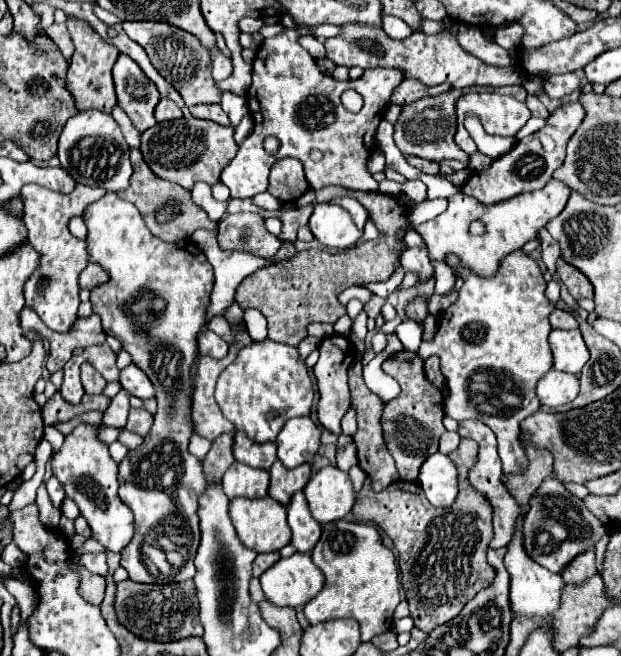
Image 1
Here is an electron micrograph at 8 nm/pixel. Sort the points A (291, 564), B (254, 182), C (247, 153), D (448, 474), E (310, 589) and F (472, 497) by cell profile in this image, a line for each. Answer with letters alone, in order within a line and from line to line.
A E
B C
D
F

